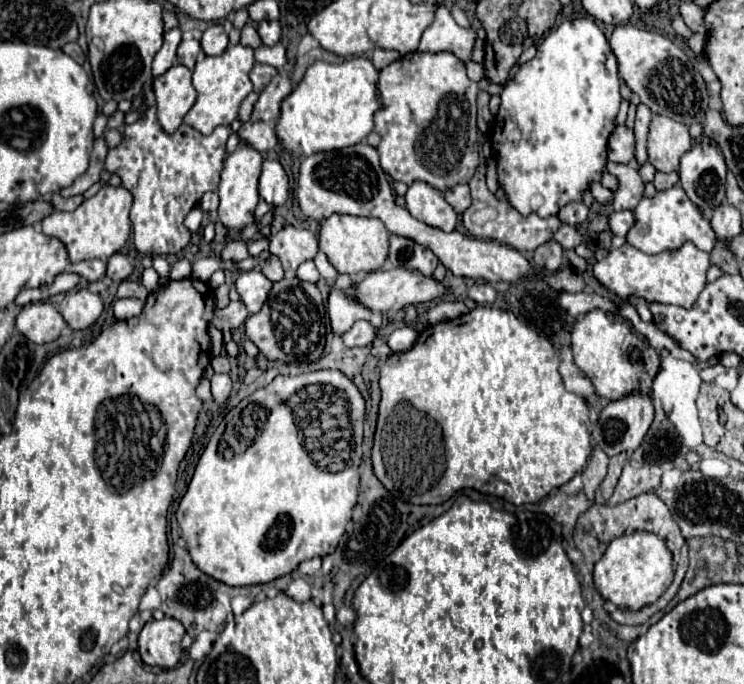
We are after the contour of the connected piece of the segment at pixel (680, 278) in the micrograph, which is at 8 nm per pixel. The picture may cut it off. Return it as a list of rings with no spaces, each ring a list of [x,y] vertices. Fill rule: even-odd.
[[[625,243],[621,249],[611,249],[603,259],[599,259],[593,265],[593,273],[601,285],[605,285],[623,301],[637,297],[649,303],[657,301],[689,309],[705,287],[705,273],[709,267],[709,255],[697,249],[693,243],[685,243],[681,249],[663,251],[659,255],[645,255],[643,251]]]

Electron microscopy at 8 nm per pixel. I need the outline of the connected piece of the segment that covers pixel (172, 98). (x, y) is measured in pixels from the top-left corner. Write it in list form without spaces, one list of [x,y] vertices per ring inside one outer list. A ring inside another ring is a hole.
[[[175,63],[163,75],[155,77],[153,91],[159,123],[167,133],[173,133],[197,99],[197,91],[191,85],[191,71]]]

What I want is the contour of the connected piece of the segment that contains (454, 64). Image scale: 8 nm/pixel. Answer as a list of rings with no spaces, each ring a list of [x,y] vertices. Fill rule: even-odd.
[[[409,53],[393,61],[389,67],[379,73],[379,95],[383,107],[375,113],[375,131],[381,135],[381,143],[377,147],[381,157],[381,167],[391,175],[393,181],[403,181],[407,185],[415,181],[429,183],[439,191],[447,191],[453,185],[467,183],[479,165],[477,151],[477,125],[475,125],[475,99],[477,99],[477,83],[471,81],[465,73],[465,63],[459,61],[453,53]]]

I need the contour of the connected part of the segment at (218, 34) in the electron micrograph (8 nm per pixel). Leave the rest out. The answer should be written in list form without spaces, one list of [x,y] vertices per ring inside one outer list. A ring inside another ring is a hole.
[[[211,25],[201,37],[201,47],[205,55],[221,55],[227,49],[227,45],[229,45],[229,39],[223,25]]]

